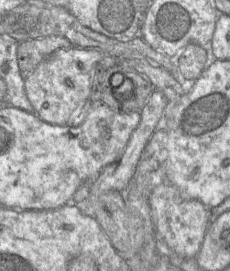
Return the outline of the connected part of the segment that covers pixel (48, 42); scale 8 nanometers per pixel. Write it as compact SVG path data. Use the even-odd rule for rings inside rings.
M56 35L20 42L17 48L17 61L21 76L25 79L45 58L61 48L71 46L67 38Z

